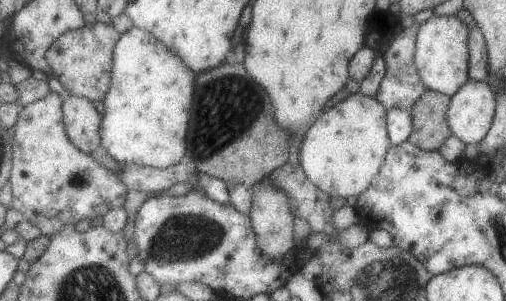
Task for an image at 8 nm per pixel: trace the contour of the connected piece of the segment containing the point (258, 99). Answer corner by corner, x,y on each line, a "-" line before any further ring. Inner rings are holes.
219,65
211,71
205,71
205,73
197,73
199,87
195,87
195,111
191,111
191,151
189,152
190,160
188,164
192,168
196,169
197,173
206,173
211,175
211,177
217,177
217,179
222,179
226,184
227,183
241,183
241,185
247,185
247,187
252,188
255,183
259,181
266,180
275,169
279,169
282,165
285,165
289,162
289,150
291,149
291,139
293,139
293,133
287,131
280,127
279,123
273,119
273,105
271,105
271,99
269,95
263,91
263,87
259,87
259,83
255,83
247,71
241,67
241,65

